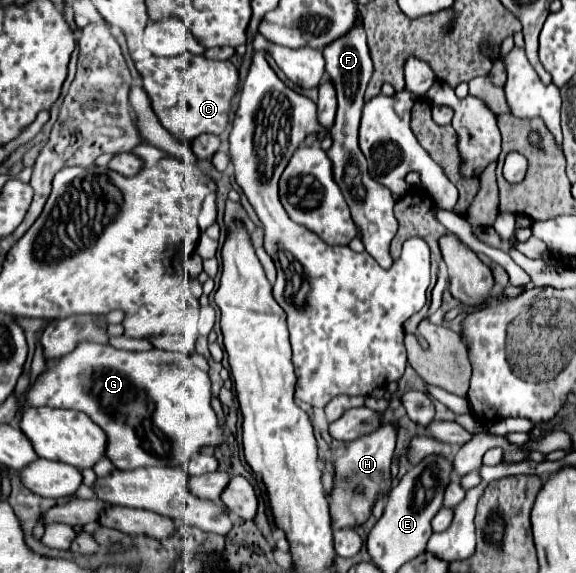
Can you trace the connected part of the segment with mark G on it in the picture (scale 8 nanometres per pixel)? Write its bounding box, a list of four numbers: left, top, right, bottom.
[27,343,227,469]

